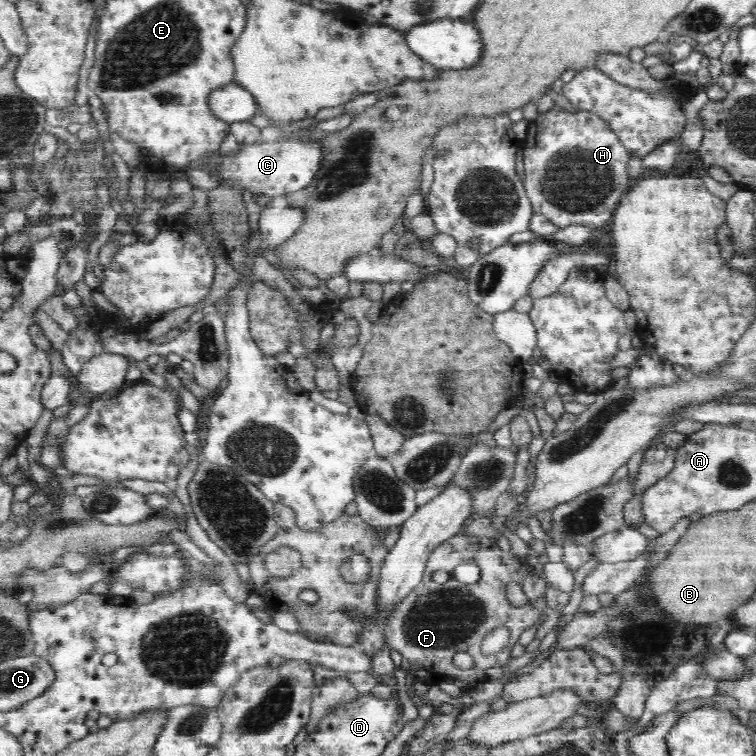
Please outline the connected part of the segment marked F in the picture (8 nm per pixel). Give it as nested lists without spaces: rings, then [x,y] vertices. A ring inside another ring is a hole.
[[[464,533],[446,539],[432,550],[420,584],[387,617],[384,626],[386,647],[400,652],[409,662],[410,673],[428,685],[450,682],[464,690],[476,687],[485,680],[484,670],[502,667],[508,662],[510,651],[524,630],[532,628],[534,624],[540,626],[546,620],[545,609],[538,610],[534,602],[546,595],[549,583],[536,575],[531,560],[523,560],[511,552],[501,550],[496,541],[494,537],[472,537]],[[470,562],[478,565],[481,577],[476,584],[461,584],[453,575],[454,568]],[[436,570],[448,572],[448,582],[436,584],[432,577]],[[508,582],[516,582],[522,587],[528,598],[524,606],[516,607],[508,602]],[[500,626],[510,631],[506,646],[494,654],[485,655],[480,649],[482,640]],[[458,652],[470,654],[475,667],[456,667],[454,656]]]

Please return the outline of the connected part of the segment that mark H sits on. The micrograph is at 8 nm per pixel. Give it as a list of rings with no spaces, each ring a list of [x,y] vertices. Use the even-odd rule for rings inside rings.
[[[555,106],[529,122],[522,148],[525,168],[523,188],[531,201],[533,211],[561,228],[584,225],[594,230],[593,238],[600,236],[599,231],[612,220],[612,214],[633,185],[628,174],[629,150],[624,148],[606,121],[587,111],[569,114]]]

